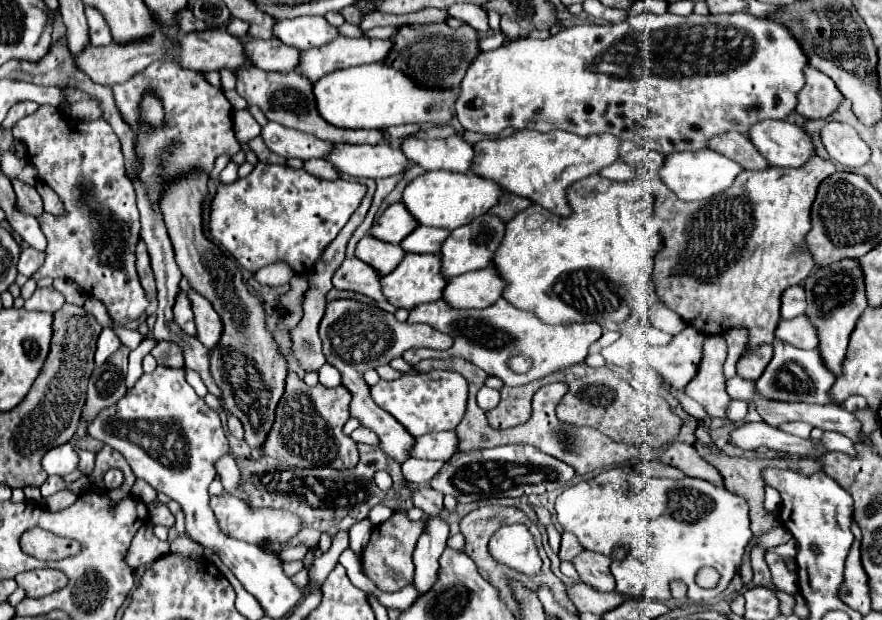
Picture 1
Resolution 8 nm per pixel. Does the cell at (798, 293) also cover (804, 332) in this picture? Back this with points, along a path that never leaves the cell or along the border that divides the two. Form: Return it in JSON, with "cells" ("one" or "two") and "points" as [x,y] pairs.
{"cells":"two","points":[[782,319],[790,320],[796,318],[797,316],[801,316],[801,314],[806,313]]}

